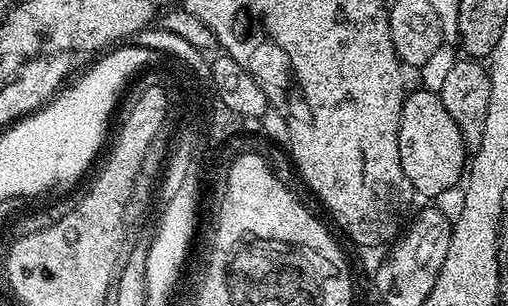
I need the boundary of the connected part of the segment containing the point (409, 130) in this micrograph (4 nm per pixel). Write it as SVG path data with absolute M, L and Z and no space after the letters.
M425 88L418 92L410 91L401 103L399 162L403 166L403 174L407 174L407 182L411 182L418 197L436 198L443 194L443 190L451 190L451 186L462 183L467 172L463 134L459 134L459 126L455 126L451 114L447 114L447 106L443 106L436 91L428 92Z

